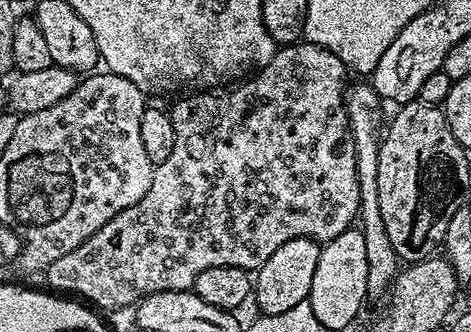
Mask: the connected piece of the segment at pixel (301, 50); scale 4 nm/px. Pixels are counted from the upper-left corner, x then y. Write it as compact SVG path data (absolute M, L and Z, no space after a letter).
M301 41L281 46L265 67L260 68L251 77L237 82L231 89L224 89L219 93L212 89L204 89L201 90L201 95L185 94L180 97L185 99L178 100L173 107L170 107L170 114L174 121L174 150L170 152L170 157L166 157L166 161L155 164L150 189L146 189L146 197L142 197L138 205L130 205L130 209L122 209L120 214L106 221L106 225L102 225L102 229L98 229L94 237L82 241L78 249L66 253L66 257L58 257L58 261L54 261L54 265L50 265L46 272L48 283L53 287L49 288L56 293L79 297L89 304L97 303L97 305L92 304L97 308L128 306L131 308L147 295L193 290L198 273L203 273L206 269L215 269L217 265L234 265L249 273L255 273L261 265L270 261L274 249L278 249L278 245L286 245L286 241L315 239L317 243L323 245L351 228L357 222L360 202L358 201L358 161L348 124L348 114L344 108L346 90L344 75L346 76L344 63L338 57L334 57L330 49Z

